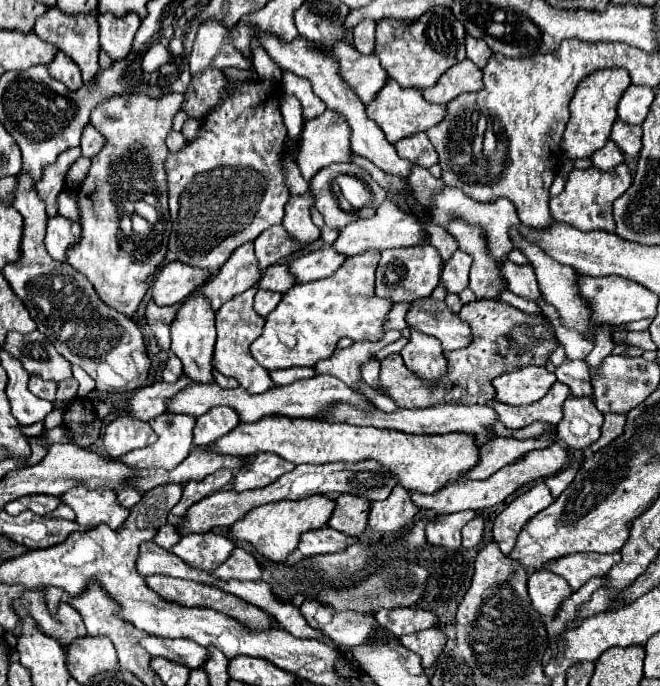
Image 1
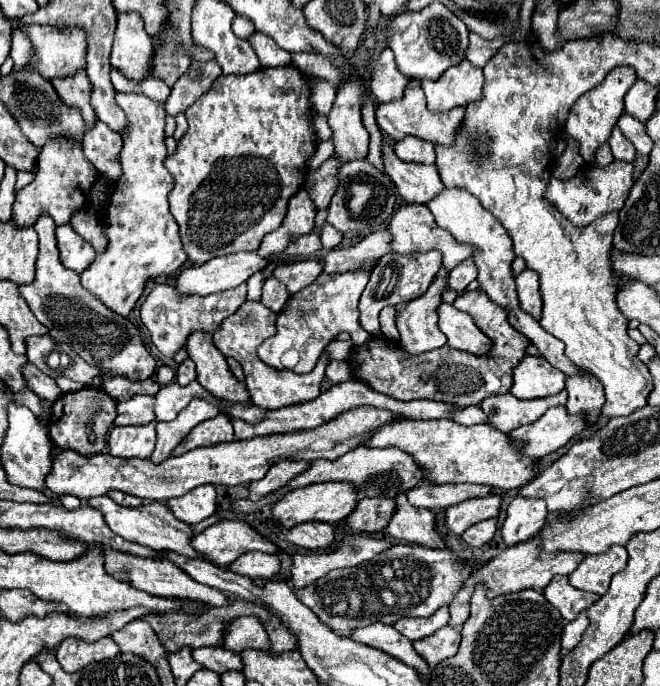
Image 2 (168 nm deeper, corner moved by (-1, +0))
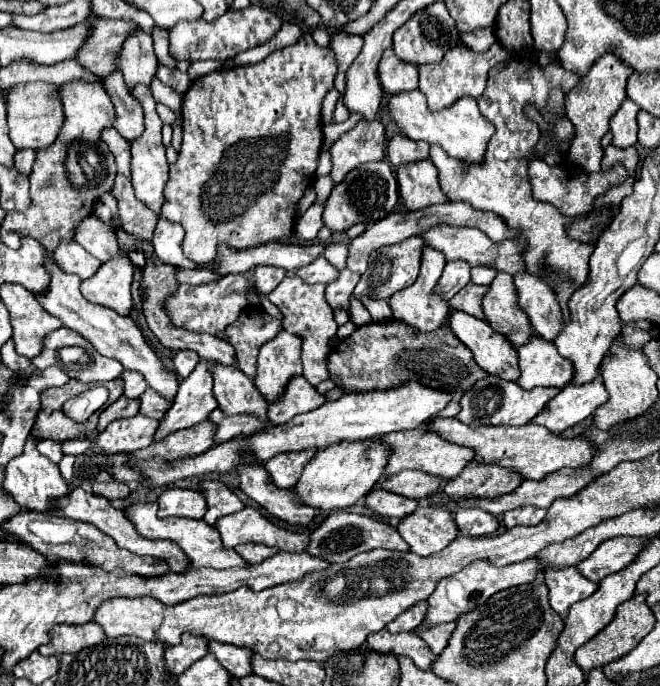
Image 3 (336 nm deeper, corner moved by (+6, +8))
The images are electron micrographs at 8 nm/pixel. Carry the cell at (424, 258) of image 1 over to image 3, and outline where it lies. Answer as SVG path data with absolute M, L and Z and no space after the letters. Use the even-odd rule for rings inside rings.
M412 236L400 244L392 244L392 246L376 250L372 254L372 260L370 260L366 272L360 276L360 282L356 284L352 296L356 300L362 300L362 298L384 298L386 300L394 292L408 288L418 278L422 248L424 248L424 240L420 240L420 236Z

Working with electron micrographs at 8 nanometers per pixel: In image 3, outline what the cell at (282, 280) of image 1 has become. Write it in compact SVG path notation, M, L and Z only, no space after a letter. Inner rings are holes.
M322 256L320 258L316 258L314 262L310 262L308 266L302 266L302 268L298 268L294 274L296 276L300 276L306 284L326 284L326 282L332 282L334 278L336 278L336 268L328 262L328 260L324 260Z

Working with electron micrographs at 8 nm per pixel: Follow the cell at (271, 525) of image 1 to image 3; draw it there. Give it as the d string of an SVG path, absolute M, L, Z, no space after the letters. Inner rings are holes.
M376 440L334 444L324 452L316 452L316 456L304 468L292 492L298 494L302 504L316 510L330 512L330 510L348 508L356 504L360 498L364 498L374 488L374 484L382 478L386 460L388 460L388 448Z

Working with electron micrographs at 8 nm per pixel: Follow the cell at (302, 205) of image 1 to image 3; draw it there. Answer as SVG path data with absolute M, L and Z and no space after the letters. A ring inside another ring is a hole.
M360 120L356 128L342 134L330 146L330 156L332 156L330 178L334 180L334 184L338 184L352 168L358 168L364 162L382 160L384 150L386 150L384 126L378 120L374 120L372 124Z

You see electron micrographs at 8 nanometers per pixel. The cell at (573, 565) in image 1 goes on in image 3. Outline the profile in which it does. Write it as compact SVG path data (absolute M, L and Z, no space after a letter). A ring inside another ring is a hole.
M616 536L610 540L604 540L592 556L584 558L576 568L582 572L584 578L592 582L600 582L604 576L614 574L622 568L626 568L636 554L644 548L644 538L628 538L628 536Z

